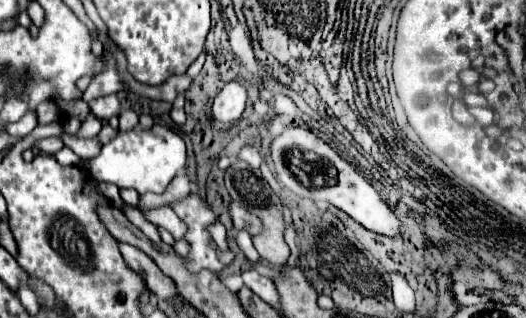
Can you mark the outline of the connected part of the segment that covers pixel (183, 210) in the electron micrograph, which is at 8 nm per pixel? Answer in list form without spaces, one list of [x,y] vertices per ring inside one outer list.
[[[189,194],[187,198],[171,204],[173,212],[187,224],[183,240],[189,244],[189,254],[185,256],[185,268],[191,274],[199,274],[203,268],[211,272],[221,272],[225,264],[219,258],[219,248],[209,234],[209,226],[219,218],[209,208],[207,200],[199,194]]]

